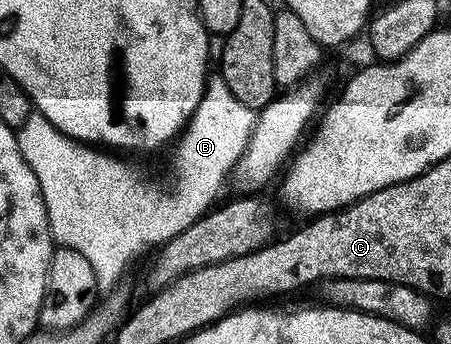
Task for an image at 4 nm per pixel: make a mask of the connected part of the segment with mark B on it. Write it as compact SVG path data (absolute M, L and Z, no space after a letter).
M209 74L202 101L198 101L198 109L175 140L176 152L172 155L172 171L176 174L176 188L168 192L155 187L150 180L143 179L139 169L124 160L127 158L109 153L99 146L72 139L39 113L26 117L26 121L16 131L16 140L22 157L26 157L26 165L30 165L30 169L34 169L34 177L38 177L53 240L59 246L74 249L74 253L82 253L82 257L86 257L86 261L90 261L94 269L97 288L108 293L121 286L120 278L123 277L124 270L147 247L155 248L167 243L196 222L221 198L220 186L227 175L231 176L235 172L236 163L248 148L252 130L256 125L256 116L257 112L242 105L242 101L238 101L238 97L230 93L230 85L226 85L220 74Z

